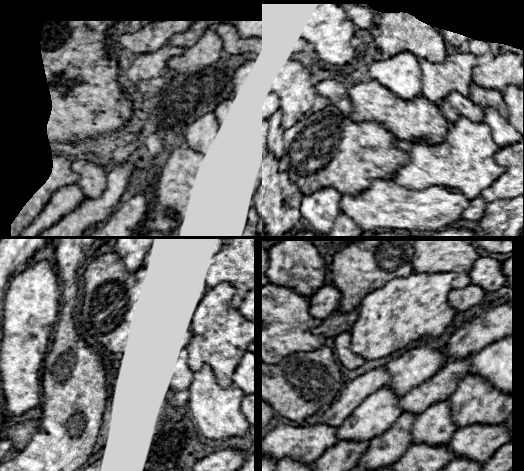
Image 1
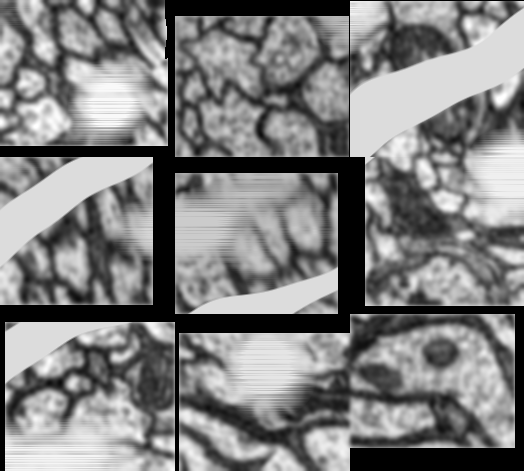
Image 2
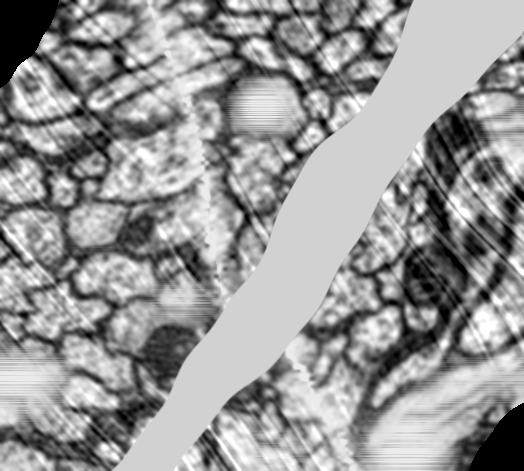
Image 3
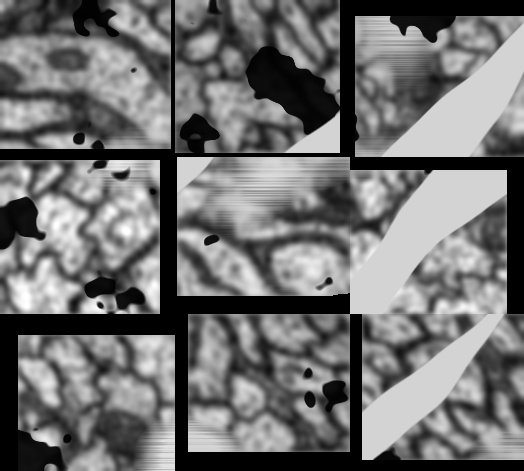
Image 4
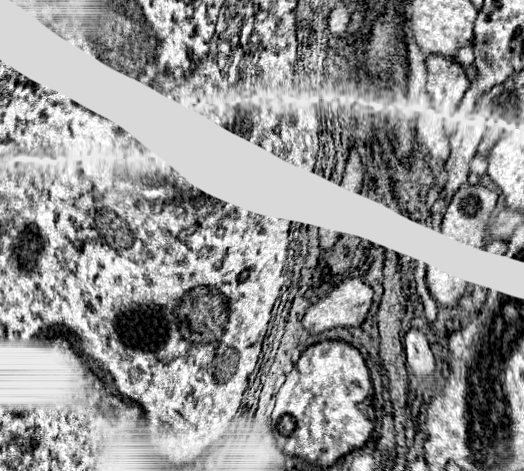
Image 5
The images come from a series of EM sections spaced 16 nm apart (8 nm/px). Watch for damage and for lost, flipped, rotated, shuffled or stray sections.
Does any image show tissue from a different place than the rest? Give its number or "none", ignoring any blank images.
5

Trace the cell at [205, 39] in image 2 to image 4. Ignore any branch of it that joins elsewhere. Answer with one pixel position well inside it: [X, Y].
[47, 223]

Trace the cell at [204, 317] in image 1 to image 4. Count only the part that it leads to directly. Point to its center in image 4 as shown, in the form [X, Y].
[491, 303]

